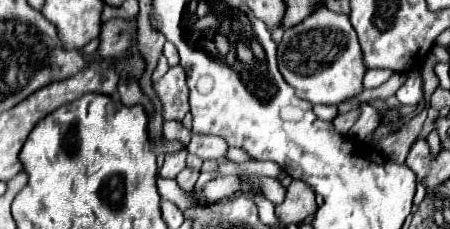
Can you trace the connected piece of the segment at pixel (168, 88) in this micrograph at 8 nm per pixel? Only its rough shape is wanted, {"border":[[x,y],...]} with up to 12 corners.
{"border":[[182,67],[152,83],[164,121],[182,121],[188,91]]}

